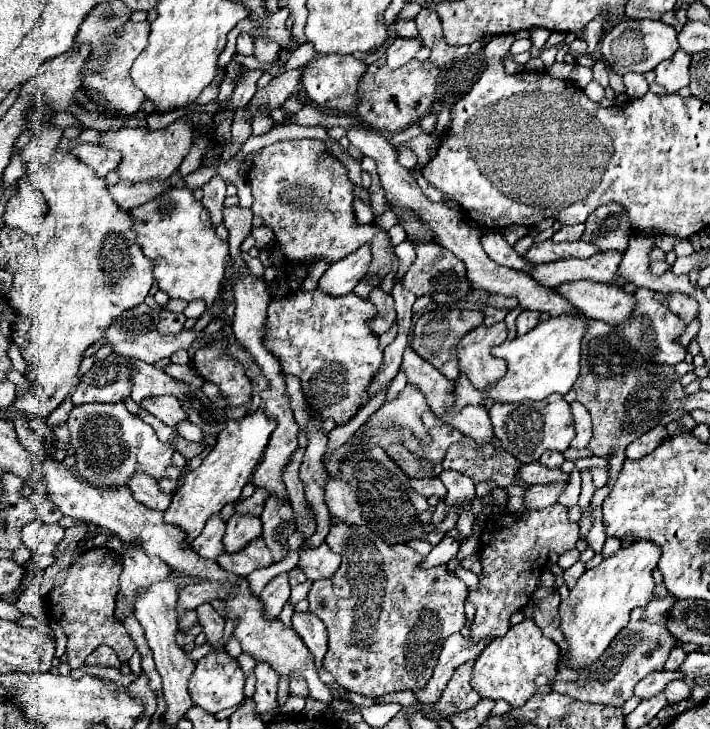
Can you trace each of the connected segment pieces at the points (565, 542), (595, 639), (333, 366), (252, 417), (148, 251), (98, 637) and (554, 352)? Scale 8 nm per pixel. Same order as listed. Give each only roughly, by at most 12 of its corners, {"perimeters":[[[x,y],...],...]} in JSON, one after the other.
{"perimeters":[[[554,504],[494,514],[482,532],[482,576],[470,640],[510,628],[548,556],[580,526]],[[634,540],[560,604],[570,668],[598,660],[654,598],[662,552]],[[354,292],[272,298],[264,346],[350,422],[382,366]],[[228,420],[164,520],[194,540],[250,482],[276,420]],[[190,190],[128,210],[160,290],[212,306],[228,242]],[[106,548],[82,554],[48,594],[68,636],[70,668],[100,644],[136,652],[114,618],[122,566]],[[580,310],[540,322],[494,354],[508,372],[488,400],[566,394],[588,324]]]}

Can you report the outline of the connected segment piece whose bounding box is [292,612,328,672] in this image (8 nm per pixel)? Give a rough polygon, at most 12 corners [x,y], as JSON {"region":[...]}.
{"region":[[310,612],[294,614],[292,628],[312,652],[315,669],[323,666],[328,634]]}

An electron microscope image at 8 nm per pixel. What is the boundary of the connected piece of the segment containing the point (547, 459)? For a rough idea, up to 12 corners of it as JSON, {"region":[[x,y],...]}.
{"region":[[552,450],[544,452],[538,462],[548,468],[560,468],[564,456]]}

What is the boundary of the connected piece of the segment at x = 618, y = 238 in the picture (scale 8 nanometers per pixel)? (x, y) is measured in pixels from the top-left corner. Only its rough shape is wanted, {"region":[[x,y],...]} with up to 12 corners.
{"region":[[604,204],[586,220],[584,242],[624,252],[628,212]]}

